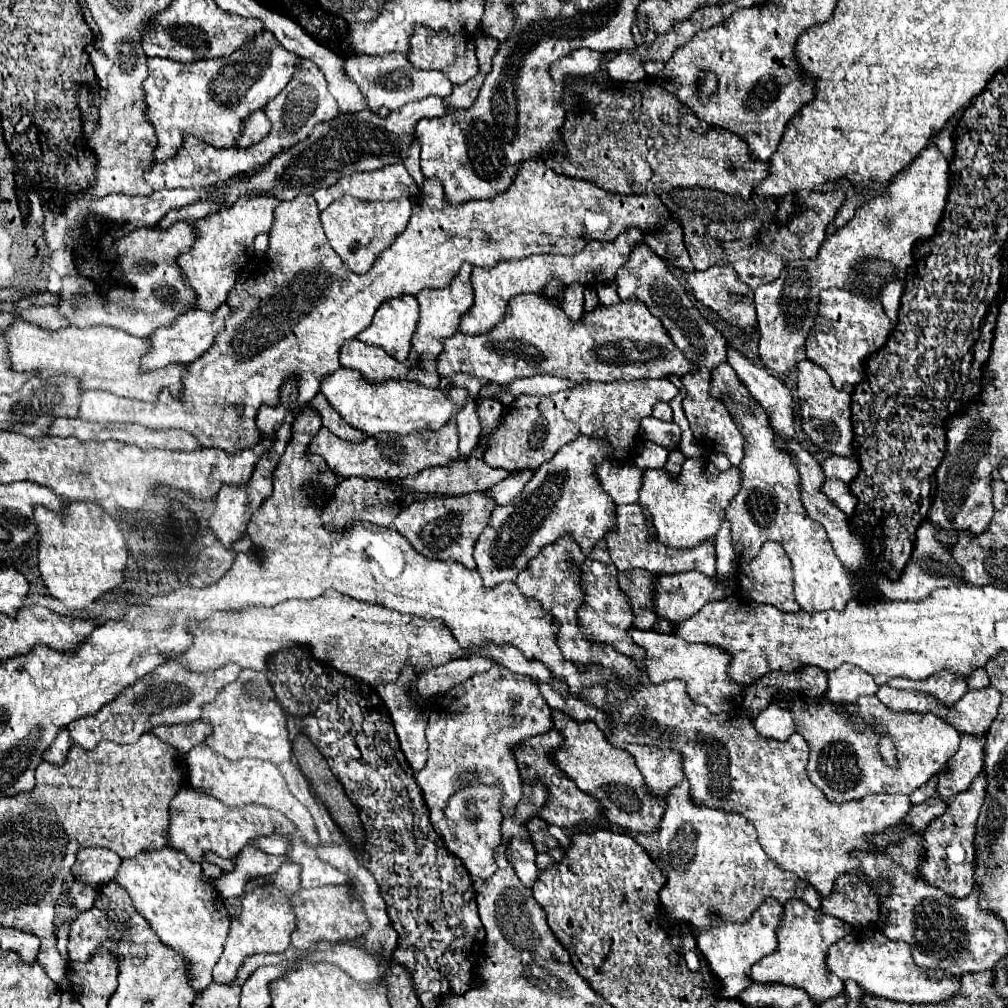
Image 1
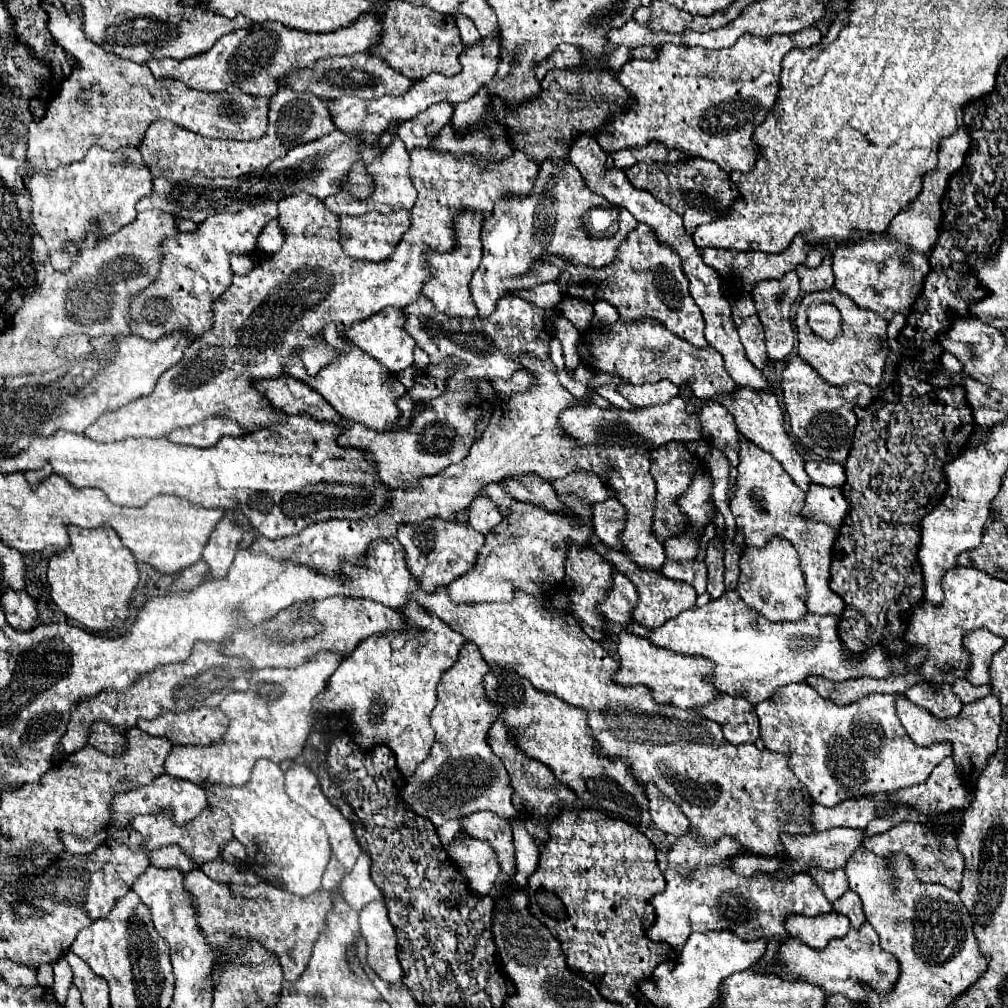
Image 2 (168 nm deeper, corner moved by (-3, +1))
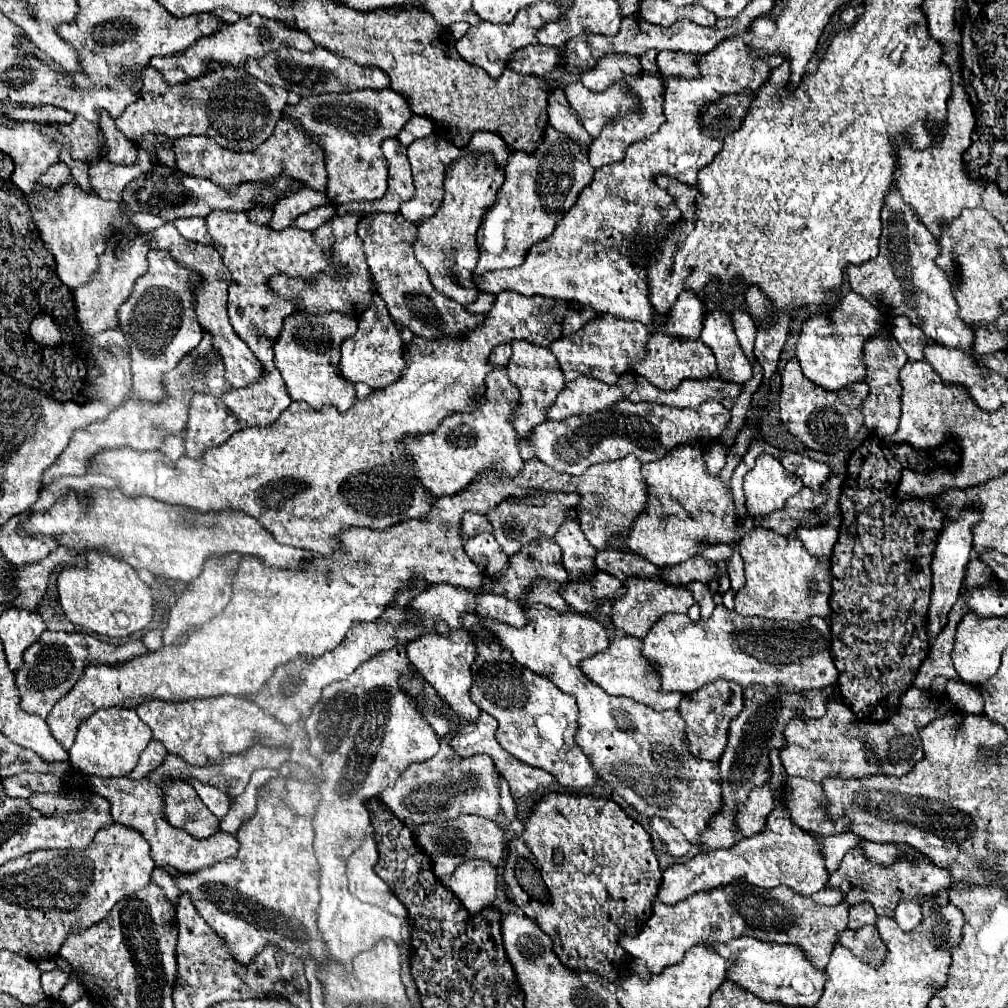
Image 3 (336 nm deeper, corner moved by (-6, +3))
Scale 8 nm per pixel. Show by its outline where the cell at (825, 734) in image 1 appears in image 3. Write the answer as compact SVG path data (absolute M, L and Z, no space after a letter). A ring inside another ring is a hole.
M914 686L904 692L900 712L884 722L856 720L846 704L828 702L826 714L822 718L804 718L802 712L794 714L784 728L786 744L780 748L780 760L788 776L800 776L816 784L822 784L828 776L840 776L844 780L860 780L872 774L904 776L912 772L916 762L924 758L922 744L918 742L918 728L948 712L952 712L948 696L944 706L942 696L936 696L928 690L918 690Z

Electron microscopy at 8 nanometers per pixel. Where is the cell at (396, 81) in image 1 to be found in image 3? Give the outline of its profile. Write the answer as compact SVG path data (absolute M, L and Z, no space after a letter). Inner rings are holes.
M292 48L276 50L262 60L248 60L246 72L256 76L258 80L270 84L270 86L280 86L286 88L288 92L298 94L300 98L304 96L314 96L314 94L330 94L330 92L350 92L350 90L384 90L390 88L388 76L380 72L380 68L364 68L354 64L352 60L338 58L332 52L326 52L324 48L316 48L314 52L300 52Z

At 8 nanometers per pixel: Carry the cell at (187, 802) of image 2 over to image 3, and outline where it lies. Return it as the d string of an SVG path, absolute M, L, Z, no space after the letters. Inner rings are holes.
M170 780L162 784L162 802L164 818L174 828L186 830L194 838L208 838L218 832L218 818L186 780Z

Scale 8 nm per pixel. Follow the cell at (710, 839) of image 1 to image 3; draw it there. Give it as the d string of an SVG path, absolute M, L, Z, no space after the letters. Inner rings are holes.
M728 884L714 890L704 890L688 896L686 900L668 906L654 900L652 916L636 936L622 936L620 946L634 958L644 960L650 972L662 972L684 958L684 952L698 942L730 942L740 936L752 936L764 942L798 944L816 968L824 970L832 954L832 946L848 924L848 904L818 906L810 896L800 896L790 888L776 886L762 890L748 884Z

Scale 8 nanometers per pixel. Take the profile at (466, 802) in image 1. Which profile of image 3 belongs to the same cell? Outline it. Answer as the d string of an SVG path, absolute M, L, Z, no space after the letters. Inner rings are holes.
M466 860L454 870L448 888L460 898L468 912L476 914L494 902L496 878L498 870L494 864L486 860Z

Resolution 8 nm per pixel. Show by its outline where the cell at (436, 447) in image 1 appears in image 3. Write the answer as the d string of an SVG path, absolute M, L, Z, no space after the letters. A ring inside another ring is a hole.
M492 370L486 376L484 394L474 396L470 412L456 412L452 416L446 416L436 428L436 432L420 434L420 436L406 436L404 444L416 464L416 480L434 496L448 496L448 494L456 494L464 490L470 482L478 480L480 474L484 474L490 468L498 470L500 476L516 476L524 466L524 462L520 460L520 450L516 448L516 432L510 424L512 402L516 400L518 400L518 392L516 392L516 386L508 380L506 370Z

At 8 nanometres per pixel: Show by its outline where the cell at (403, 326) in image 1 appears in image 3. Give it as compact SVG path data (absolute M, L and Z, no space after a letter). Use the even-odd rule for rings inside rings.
M374 298L376 306L368 308L358 322L358 330L354 336L342 342L342 360L338 364L340 374L350 382L366 382L370 388L386 388L402 376L408 360L404 358L404 340L400 340L400 332L396 332L396 324L388 314L388 308L382 300Z

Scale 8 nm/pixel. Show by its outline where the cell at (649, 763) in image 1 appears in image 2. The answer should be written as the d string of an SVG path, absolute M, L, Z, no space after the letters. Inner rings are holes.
M647 786L647 798L649 798L649 814L651 822L657 830L671 834L671 836L683 836L689 830L689 820L677 806L671 802L665 802L665 798L657 796L657 786Z

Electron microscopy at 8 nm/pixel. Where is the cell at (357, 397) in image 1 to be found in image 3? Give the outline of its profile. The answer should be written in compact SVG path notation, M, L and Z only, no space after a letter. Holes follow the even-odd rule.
M338 312L312 316L292 314L284 320L282 332L274 344L274 364L284 376L284 384L292 400L304 400L314 410L318 410L322 404L332 404L340 414L352 408L356 402L356 388L340 378L336 364L340 364L340 338L354 335L357 327L357 320L340 316Z

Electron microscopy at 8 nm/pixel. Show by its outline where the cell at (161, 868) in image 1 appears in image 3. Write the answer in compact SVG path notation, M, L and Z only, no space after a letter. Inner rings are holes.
M154 868L152 876L150 876L150 882L154 882L156 886L160 886L160 888L164 890L168 902L176 908L178 898L180 898L180 890L178 890L178 886L176 886L176 882L174 882L174 876L172 876L170 872L166 872L164 868Z

